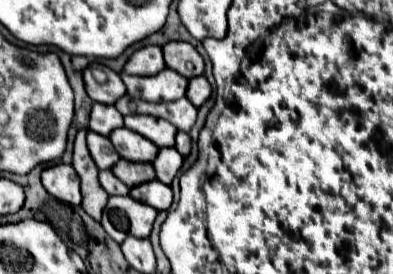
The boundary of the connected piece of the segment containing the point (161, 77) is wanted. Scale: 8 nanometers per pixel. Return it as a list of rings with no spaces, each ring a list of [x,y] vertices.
[[[163,68],[155,76],[129,76],[121,74],[131,98],[141,98],[147,102],[171,102],[179,100],[187,92],[189,80],[169,68]]]

